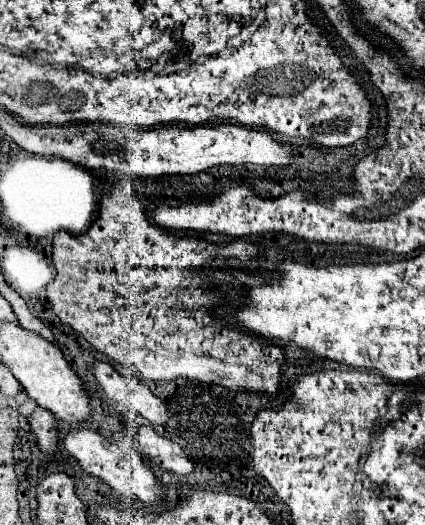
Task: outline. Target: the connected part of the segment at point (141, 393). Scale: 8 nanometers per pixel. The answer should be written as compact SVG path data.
M95 362L93 374L101 388L105 390L107 398L125 404L127 408L139 412L153 424L165 424L169 414L165 404L145 386L145 382L137 378L127 378L119 374L111 364Z

